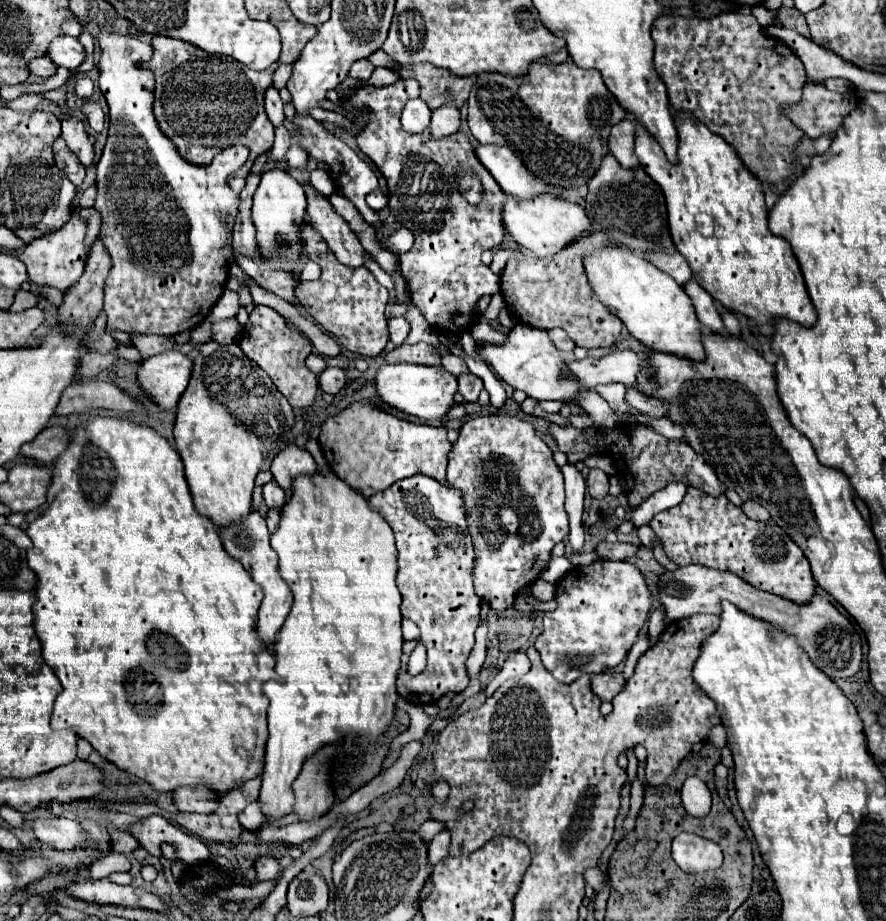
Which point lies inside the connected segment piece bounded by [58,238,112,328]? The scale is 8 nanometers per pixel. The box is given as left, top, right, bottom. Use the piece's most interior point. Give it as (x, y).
(82, 305)

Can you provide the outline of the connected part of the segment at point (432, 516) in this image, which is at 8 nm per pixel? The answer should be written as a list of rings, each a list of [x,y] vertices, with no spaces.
[[[410,476],[370,496],[368,504],[394,532],[398,550],[396,584],[404,598],[402,616],[410,618],[420,628],[420,638],[416,642],[422,642],[428,650],[426,670],[410,676],[406,666],[414,650],[414,640],[404,642],[398,694],[410,704],[434,704],[444,694],[458,694],[468,686],[470,676],[466,660],[474,648],[474,632],[480,622],[482,598],[474,590],[474,550],[460,492],[448,484],[436,484],[436,480],[428,476]]]

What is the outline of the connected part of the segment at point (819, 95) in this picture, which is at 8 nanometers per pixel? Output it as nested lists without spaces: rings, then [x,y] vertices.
[[[806,82],[802,88],[802,100],[786,104],[784,114],[810,138],[818,138],[822,134],[836,132],[856,104],[854,90],[838,94],[830,92],[824,84]]]

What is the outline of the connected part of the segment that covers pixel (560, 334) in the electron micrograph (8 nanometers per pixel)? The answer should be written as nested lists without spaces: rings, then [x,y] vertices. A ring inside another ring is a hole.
[[[550,330],[548,332],[548,336],[550,336],[550,340],[554,342],[554,346],[560,350],[560,352],[574,352],[574,348],[576,348],[576,344],[568,338],[568,334],[564,332],[564,330]]]

